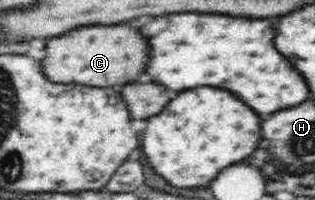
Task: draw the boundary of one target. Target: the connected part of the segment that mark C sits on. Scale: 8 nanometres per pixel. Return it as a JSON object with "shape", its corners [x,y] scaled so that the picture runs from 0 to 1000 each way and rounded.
{"shape":[[[302,125],[302,135],[232,145],[219,175],[156,195],[143,255],[149,275],[130,305],[130,345],[137,345],[137,375],[168,415],[352,435],[352,425],[397,425],[397,415],[435,405],[435,385],[448,375],[448,215],[435,215],[435,175],[422,175],[422,155],[410,155],[410,135],[397,125]]]}

